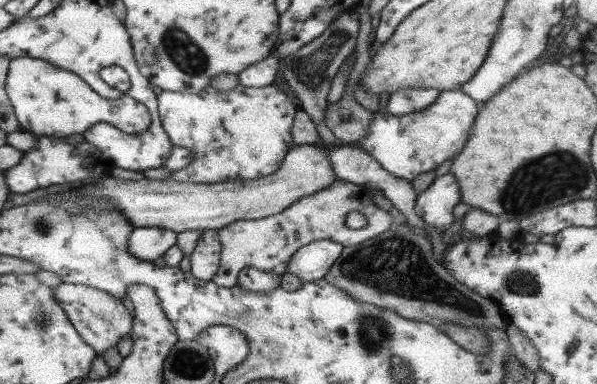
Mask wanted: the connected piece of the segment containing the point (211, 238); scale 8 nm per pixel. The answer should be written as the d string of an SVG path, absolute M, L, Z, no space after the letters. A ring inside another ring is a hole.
M204 230L198 239L191 260L191 273L200 280L209 281L217 273L220 264L221 242L218 230Z

